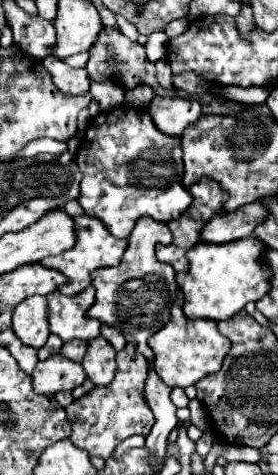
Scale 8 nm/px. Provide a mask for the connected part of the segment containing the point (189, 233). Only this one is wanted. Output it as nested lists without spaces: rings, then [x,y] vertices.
[[[200,179],[196,185],[192,185],[188,189],[192,195],[194,195],[194,201],[192,205],[186,209],[186,213],[182,213],[180,219],[174,219],[168,223],[172,235],[174,235],[174,241],[170,245],[156,245],[156,257],[164,263],[170,263],[176,271],[188,271],[188,249],[192,249],[192,245],[196,245],[200,241],[200,229],[212,219],[212,215],[216,213],[224,213],[224,197],[226,193],[222,191],[220,185],[216,185],[216,181],[212,179]]]

